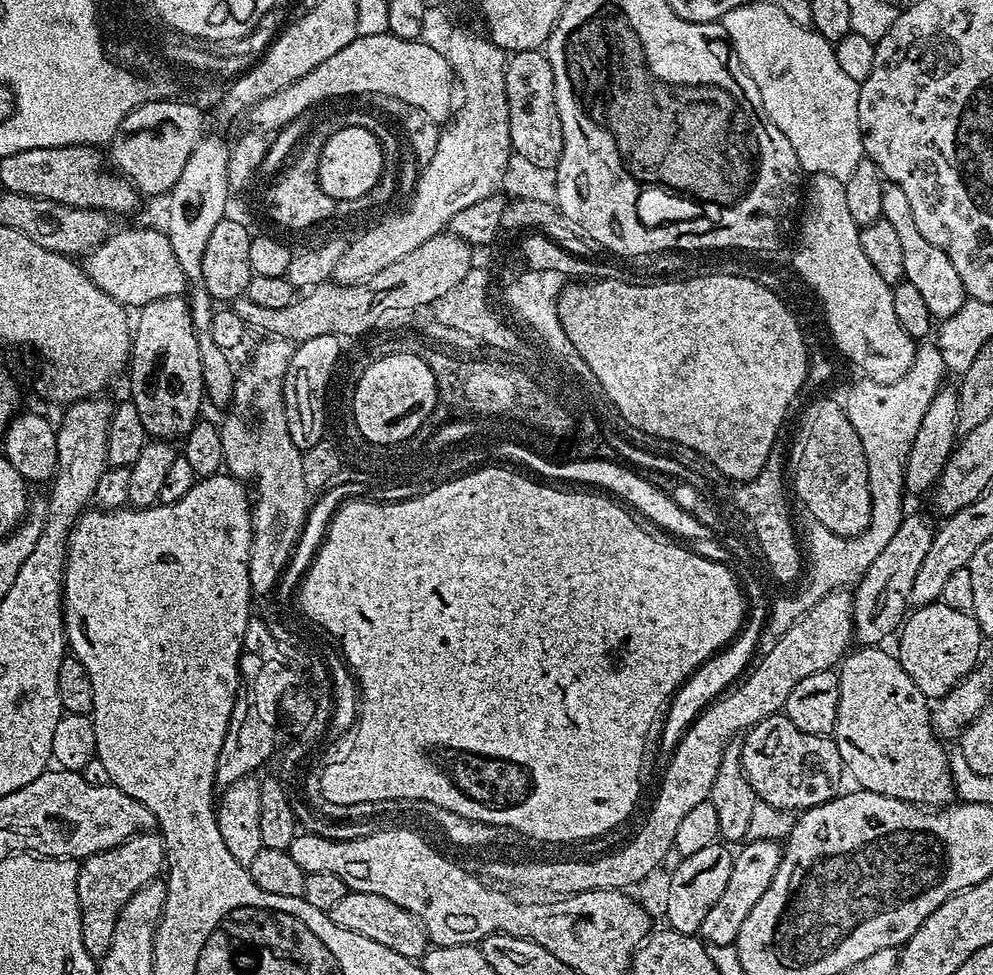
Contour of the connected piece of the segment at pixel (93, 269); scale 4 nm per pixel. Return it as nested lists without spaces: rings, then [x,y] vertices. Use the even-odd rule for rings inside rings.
[[[130,228],[113,231],[103,242],[83,257],[84,273],[110,298],[127,308],[139,310],[158,298],[183,295],[188,288],[185,272],[171,249],[165,231]]]

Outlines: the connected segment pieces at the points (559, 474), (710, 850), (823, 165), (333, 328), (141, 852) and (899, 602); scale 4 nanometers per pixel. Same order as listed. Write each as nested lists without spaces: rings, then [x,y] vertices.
[[[586,460],[584,462],[578,462],[571,467],[553,467],[552,473],[554,473],[554,476],[552,480],[568,484],[571,484],[570,482],[588,484],[590,486],[598,487],[595,489],[604,491],[605,493],[610,492],[613,497],[620,499],[630,508],[632,506],[634,509],[640,511],[641,514],[639,513],[639,515],[647,523],[652,522],[660,529],[674,535],[671,537],[674,537],[679,541],[694,543],[698,540],[708,540],[713,538],[714,530],[712,528],[702,525],[702,522],[699,522],[698,518],[694,518],[691,512],[685,507],[683,507],[683,509],[680,508],[672,497],[668,496],[656,485],[630,469],[632,468],[616,460]]]
[[[717,842],[679,861],[680,865],[673,870],[672,877],[668,880],[668,905],[664,908],[668,915],[667,927],[687,936],[699,933],[710,906],[714,906],[718,898],[722,898],[722,890],[726,890],[726,882],[730,882],[733,853],[727,852],[723,847],[727,848],[723,843]]]
[[[746,2],[724,15],[722,23],[733,53],[742,62],[746,74],[754,78],[758,94],[762,94],[762,106],[766,106],[770,122],[790,138],[790,146],[794,146],[794,154],[798,154],[801,169],[808,174],[821,172],[839,180],[848,180],[850,174],[854,174],[854,166],[865,159],[864,139],[858,122],[860,84],[838,66],[833,41],[822,38],[812,28],[798,26],[794,18],[789,18],[770,2]]]
[[[388,267],[359,284],[342,284],[336,280],[322,283],[281,309],[267,309],[266,306],[257,305],[246,294],[232,300],[230,306],[251,329],[262,330],[265,335],[289,340],[293,344],[324,336],[344,338],[347,332],[352,333],[354,338],[360,338],[362,334],[376,328],[412,327],[418,316],[418,302],[422,298],[410,292],[394,292],[394,284],[390,284],[390,280],[382,282],[386,272]]]
[[[156,830],[139,832],[118,846],[102,850],[82,861],[78,874],[78,906],[82,918],[82,946],[86,946],[86,954],[99,958],[110,950],[114,922],[118,922],[122,906],[126,906],[126,902],[130,902],[130,898],[134,898],[144,884],[157,879],[165,868],[164,838]]]
[[[916,512],[905,515],[904,521],[898,526],[894,538],[890,538],[890,543],[884,547],[882,554],[870,562],[870,566],[860,575],[860,579],[854,585],[852,592],[852,630],[855,639],[864,646],[880,646],[885,642],[888,635],[895,633],[903,625],[906,613],[909,611],[910,590],[914,586],[914,577],[922,567],[922,562],[926,559],[926,553],[930,551],[930,542],[934,535],[934,523],[928,516]]]

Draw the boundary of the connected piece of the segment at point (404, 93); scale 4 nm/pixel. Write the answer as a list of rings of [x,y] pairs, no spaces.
[[[388,32],[373,36],[357,36],[355,40],[350,42],[350,46],[342,46],[342,50],[338,50],[338,54],[326,58],[326,62],[322,62],[322,66],[314,66],[314,70],[310,70],[310,74],[306,74],[302,78],[298,78],[298,82],[286,86],[286,90],[278,90],[278,94],[254,105],[250,110],[250,117],[252,116],[253,122],[256,123],[253,125],[260,130],[284,128],[287,124],[294,123],[307,108],[312,108],[315,104],[330,99],[331,96],[364,96],[367,92],[372,98],[378,94],[402,98],[402,102],[422,110],[422,114],[426,114],[431,120],[447,121],[454,112],[452,68],[448,65],[447,55],[441,49],[439,52],[438,49],[431,48],[430,45],[424,43],[423,39],[407,40],[393,36]]]

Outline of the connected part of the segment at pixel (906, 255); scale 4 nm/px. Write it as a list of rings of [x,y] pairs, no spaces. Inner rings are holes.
[[[893,184],[884,186],[884,214],[883,220],[894,226],[897,237],[902,240],[902,264],[906,273],[906,282],[918,289],[922,302],[926,302],[927,309],[937,321],[944,321],[962,309],[966,293],[962,286],[962,278],[954,270],[954,262],[950,262],[948,255],[934,242],[922,238],[922,230],[914,226],[914,213],[910,211],[910,202],[906,202],[906,194]]]

